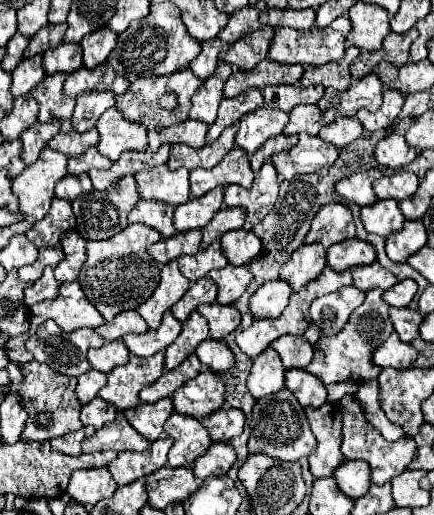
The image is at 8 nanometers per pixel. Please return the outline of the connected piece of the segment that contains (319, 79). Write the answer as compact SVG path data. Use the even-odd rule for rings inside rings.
M348 47L346 55L340 61L326 63L322 67L306 67L306 71L300 79L300 87L324 85L324 87L332 87L334 91L346 91L352 83L348 67L358 57L358 53L360 51L356 47Z

